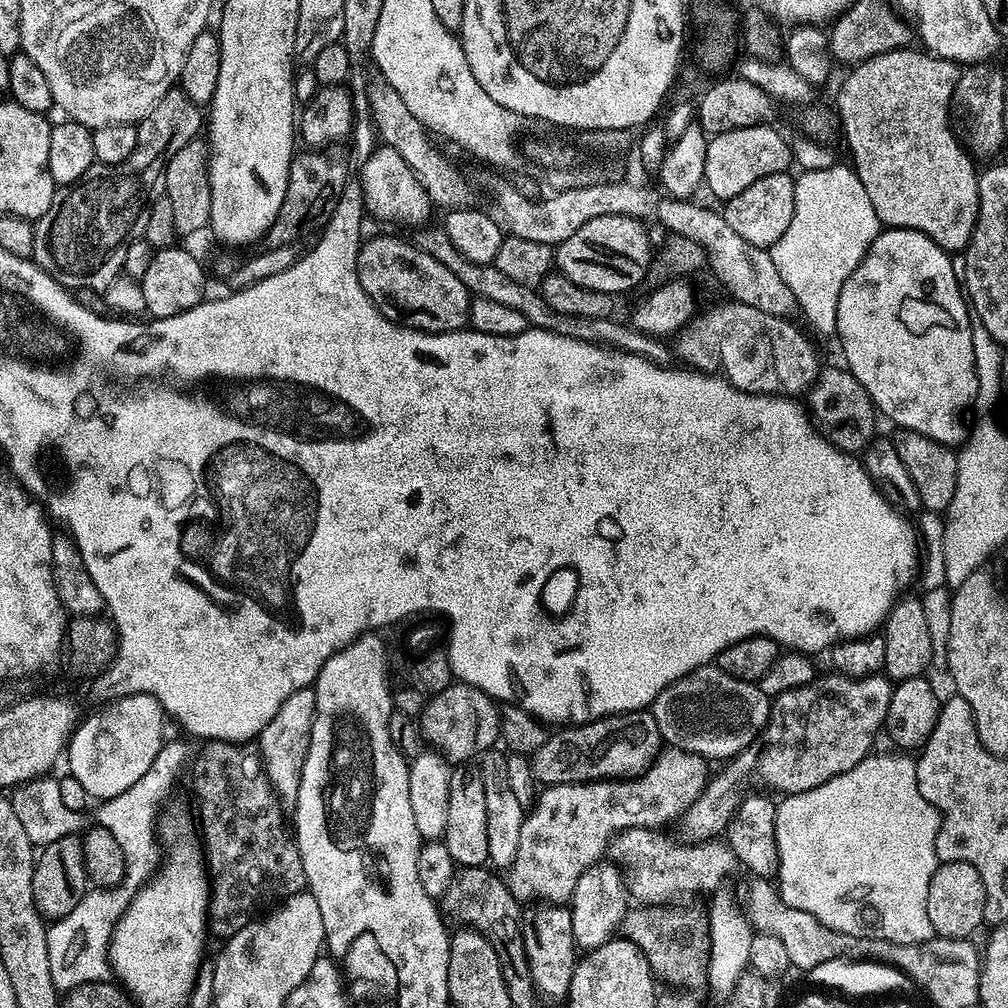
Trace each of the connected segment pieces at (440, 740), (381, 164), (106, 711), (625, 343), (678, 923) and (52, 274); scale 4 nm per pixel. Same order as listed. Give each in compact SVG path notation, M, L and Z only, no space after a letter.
M454 682L446 690L435 693L425 703L418 723L423 743L456 766L468 762L472 755L475 757L477 753L495 749L500 740L500 710L497 701L469 684Z
M378 146L365 164L358 168L360 189L364 195L364 211L376 220L389 220L392 224L416 224L424 226L429 223L434 205L422 182L406 166L402 154L387 146Z
M145 692L133 696L117 695L116 699L97 707L93 716L79 721L66 749L67 771L97 801L112 800L124 790L138 782L150 770L161 747L166 741L164 735L164 707Z
M428 226L419 229L417 236L414 236L414 242L423 252L430 254L436 258L451 273L466 286L471 295L488 298L492 302L499 302L502 306L509 306L518 313L522 314L529 322L531 327L550 330L552 333L562 334L563 337L574 338L578 341L588 341L591 344L598 344L601 347L616 348L622 352L634 353L635 356L646 358L655 364L671 365L674 360L674 352L671 347L668 348L663 339L655 336L647 336L644 332L638 331L630 324L616 322L613 317L595 316L594 318L586 318L580 315L558 314L550 305L545 302L544 296L539 291L528 286L519 285L518 282L511 281L496 268L494 264L482 265L470 262L469 259L463 258L450 242L450 238L443 230L434 231Z
M632 906L620 922L619 931L623 939L634 942L638 950L644 952L646 962L650 962L650 970L657 981L666 983L676 990L703 989L708 978L708 918L692 906L680 906L673 910L668 906Z
M173 86L146 114L146 118L136 125L138 142L134 146L134 154L126 158L126 162L117 164L101 164L90 166L80 180L72 184L57 187L54 198L50 202L50 210L34 221L34 250L31 259L45 277L57 280L62 287L69 290L85 288L95 292L104 292L116 276L123 273L123 262L130 244L143 237L146 222L150 218L150 210L154 202L164 195L166 182L166 166L186 142L197 139L202 132L201 105L190 102L179 86Z

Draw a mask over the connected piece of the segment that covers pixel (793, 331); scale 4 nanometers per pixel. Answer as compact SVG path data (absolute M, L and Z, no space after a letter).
M727 302L728 304L720 304L717 308L712 308L709 312L704 312L697 315L695 318L688 321L674 336L674 352L677 357L680 356L685 365L691 366L696 370L718 370L719 375L728 380L738 390L749 392L750 394L758 394L759 396L787 396L789 398L800 398L807 393L808 389L816 383L816 378L820 374L822 361L816 357L816 348L791 324L791 319L783 316L775 316L774 314L766 314L766 310L758 310L754 306L746 306L745 304L737 304L735 302Z

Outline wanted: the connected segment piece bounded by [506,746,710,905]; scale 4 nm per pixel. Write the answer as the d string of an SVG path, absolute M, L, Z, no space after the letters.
M668 746L656 757L655 762L638 776L618 780L592 780L588 784L547 785L547 787L537 795L530 811L525 815L524 821L522 822L522 834L518 838L518 854L514 854L514 862L506 870L506 883L510 894L514 894L514 898L521 902L532 900L528 902L547 902L549 904L567 905L574 894L574 886L578 886L578 878L582 878L584 871L592 867L593 864L597 863L597 861L603 857L600 856L603 852L605 855L606 849L609 847L610 841L615 833L623 832L625 828L650 828L660 830L663 829L661 828L663 824L668 824L671 820L679 821L681 817L683 817L685 810L687 810L687 808L703 794L704 789L708 787L708 781L710 779L710 771L708 772L708 768L710 768L709 761L705 760L704 757L694 754L693 752L678 750L677 748Z

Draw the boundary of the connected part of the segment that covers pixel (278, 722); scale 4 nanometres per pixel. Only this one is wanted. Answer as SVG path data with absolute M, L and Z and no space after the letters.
M303 688L290 694L290 698L286 698L286 702L278 706L278 714L274 714L274 718L270 718L268 725L260 731L258 751L264 762L264 773L268 775L268 780L272 783L272 789L275 790L276 798L281 805L295 805L298 798L300 771L310 746L310 730L315 715L316 689Z

